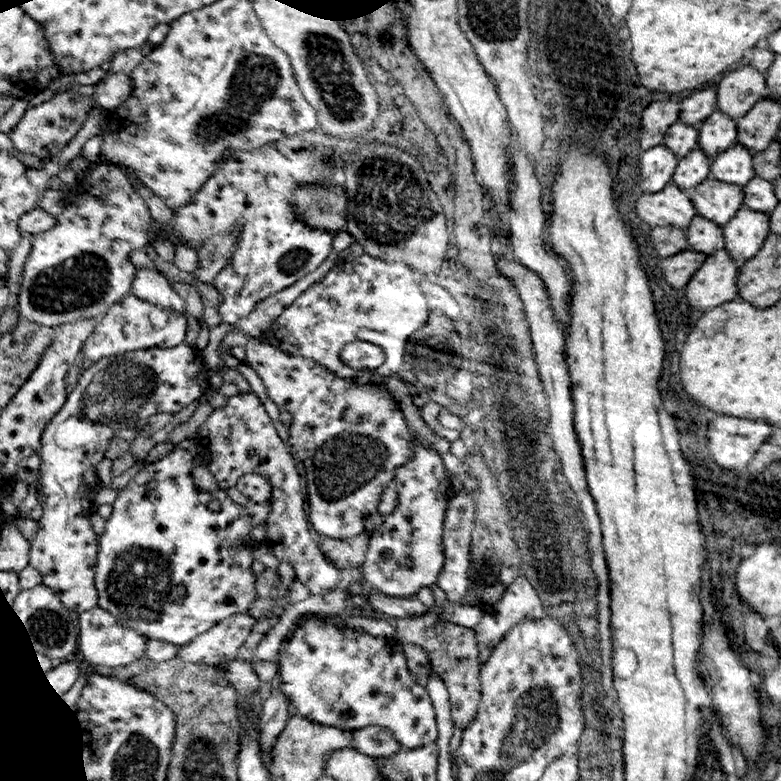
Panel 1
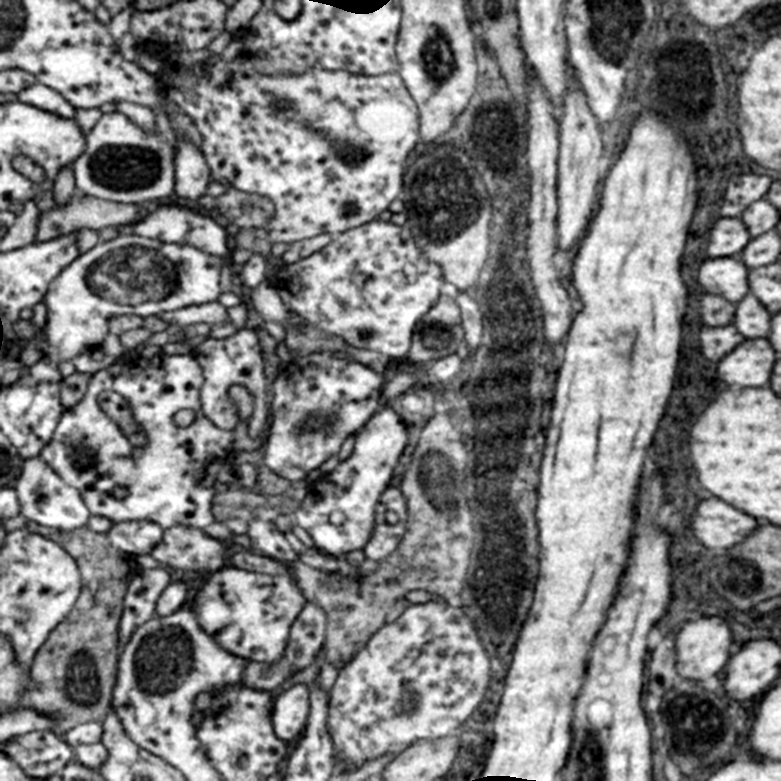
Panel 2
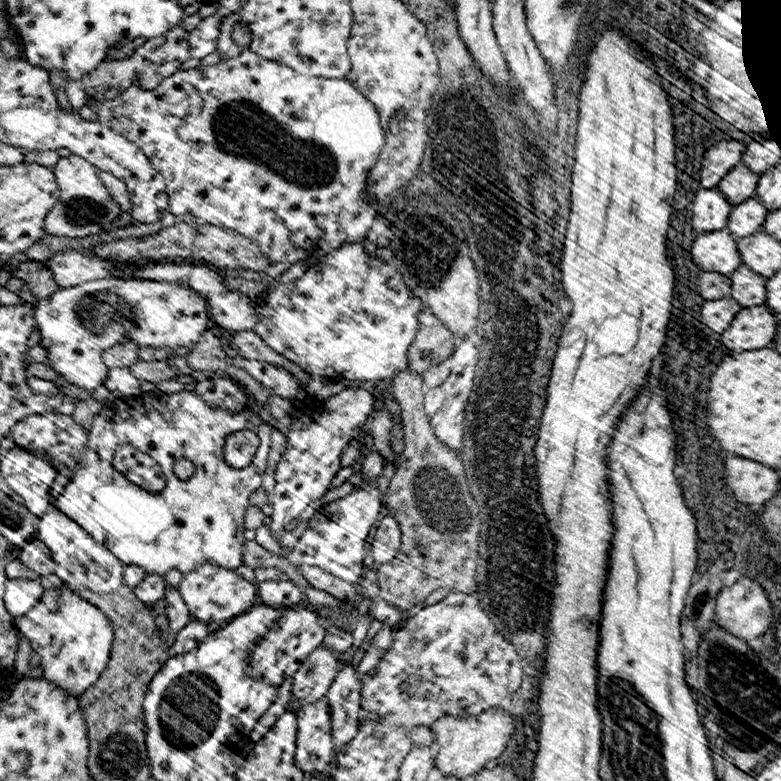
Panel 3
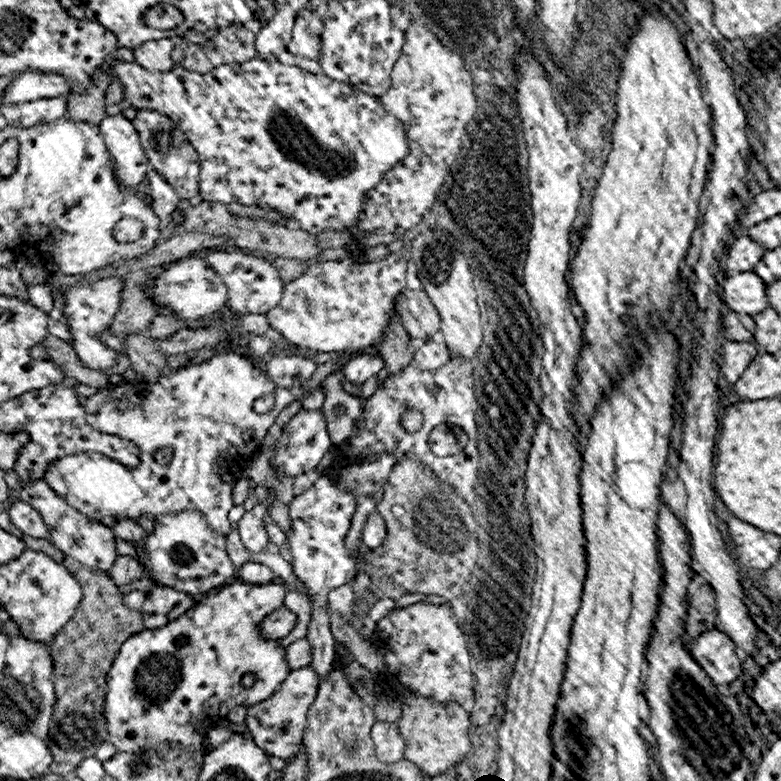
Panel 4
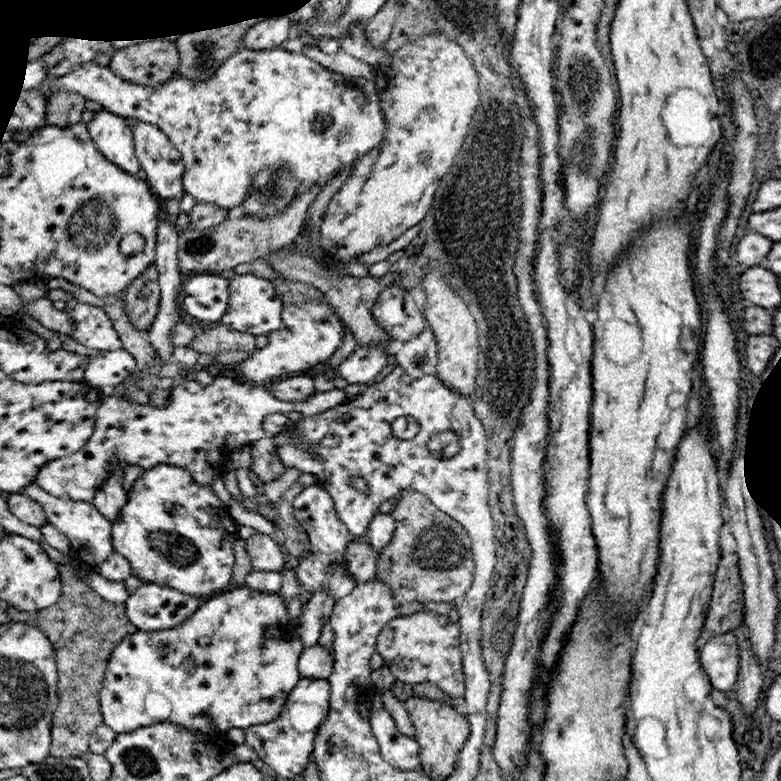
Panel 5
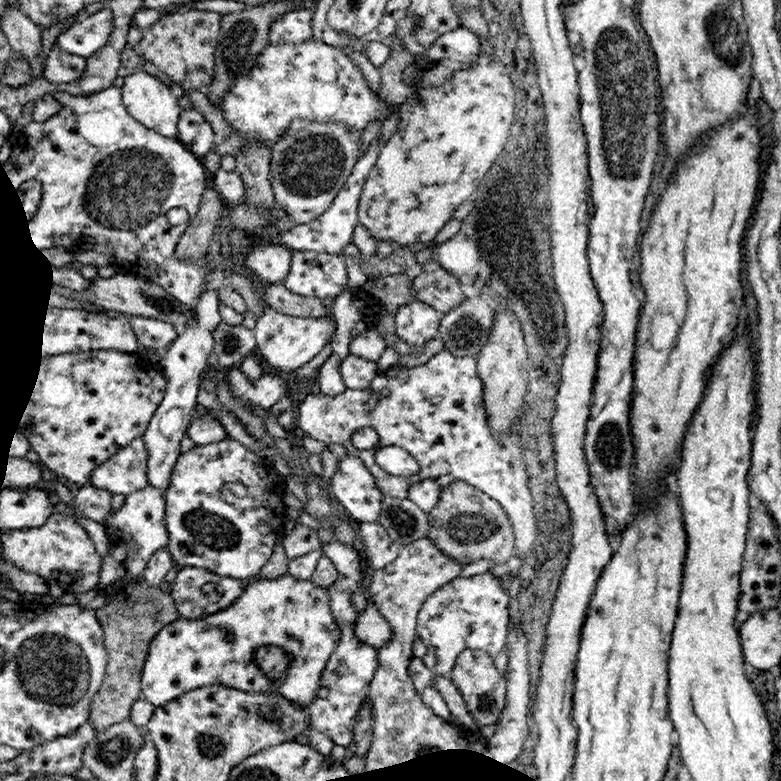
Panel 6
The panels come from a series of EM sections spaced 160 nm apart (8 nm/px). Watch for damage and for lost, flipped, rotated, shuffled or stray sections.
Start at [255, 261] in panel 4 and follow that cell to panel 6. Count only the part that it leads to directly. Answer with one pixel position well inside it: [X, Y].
[313, 274]

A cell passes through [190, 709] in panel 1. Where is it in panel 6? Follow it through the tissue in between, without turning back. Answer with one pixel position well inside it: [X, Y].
[135, 614]

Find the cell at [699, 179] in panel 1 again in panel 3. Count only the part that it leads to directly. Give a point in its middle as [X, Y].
[747, 218]

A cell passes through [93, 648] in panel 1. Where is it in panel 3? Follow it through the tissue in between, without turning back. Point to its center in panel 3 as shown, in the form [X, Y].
[78, 559]

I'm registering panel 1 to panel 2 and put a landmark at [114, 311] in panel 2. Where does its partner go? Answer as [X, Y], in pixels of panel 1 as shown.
[114, 433]

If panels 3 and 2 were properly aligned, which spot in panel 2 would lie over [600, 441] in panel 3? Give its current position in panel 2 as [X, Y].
[606, 463]

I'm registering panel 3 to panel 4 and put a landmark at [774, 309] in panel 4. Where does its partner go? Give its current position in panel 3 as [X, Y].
[763, 264]

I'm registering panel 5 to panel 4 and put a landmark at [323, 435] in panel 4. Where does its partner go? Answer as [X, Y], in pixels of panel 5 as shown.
[321, 439]

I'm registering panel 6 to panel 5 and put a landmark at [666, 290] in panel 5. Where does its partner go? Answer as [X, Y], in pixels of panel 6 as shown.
[708, 278]

